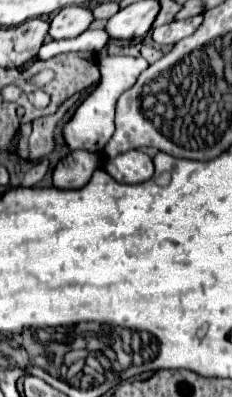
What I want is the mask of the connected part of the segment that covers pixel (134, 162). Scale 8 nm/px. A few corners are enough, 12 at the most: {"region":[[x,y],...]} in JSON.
{"region":[[140,150],[108,158],[106,172],[122,184],[152,178],[152,158]]}

